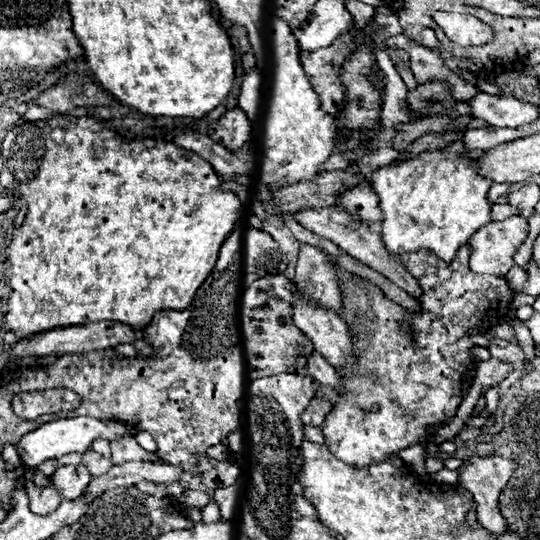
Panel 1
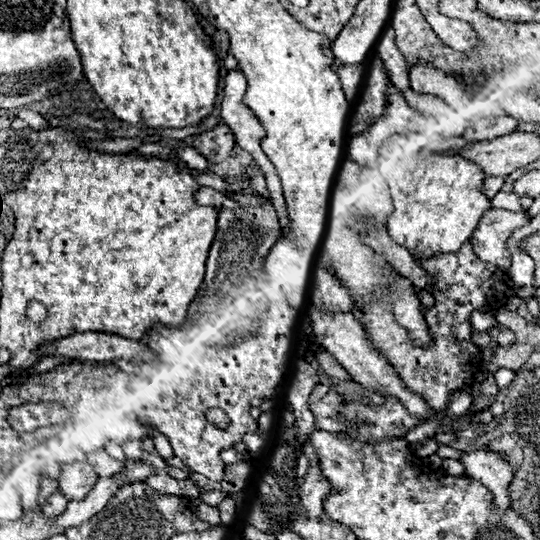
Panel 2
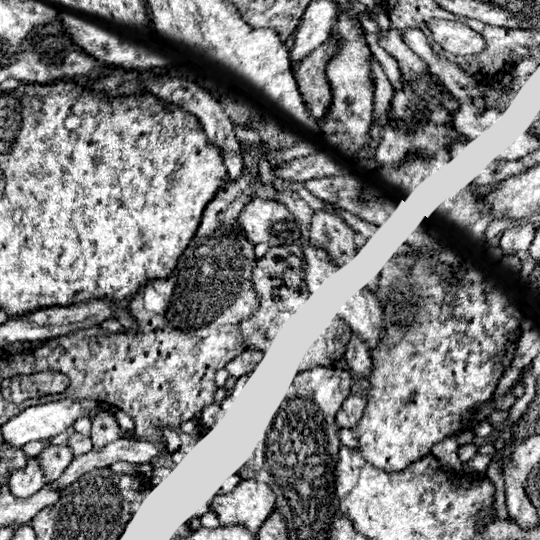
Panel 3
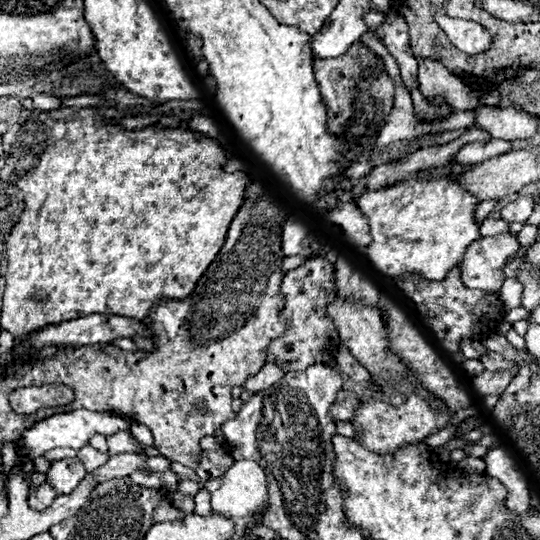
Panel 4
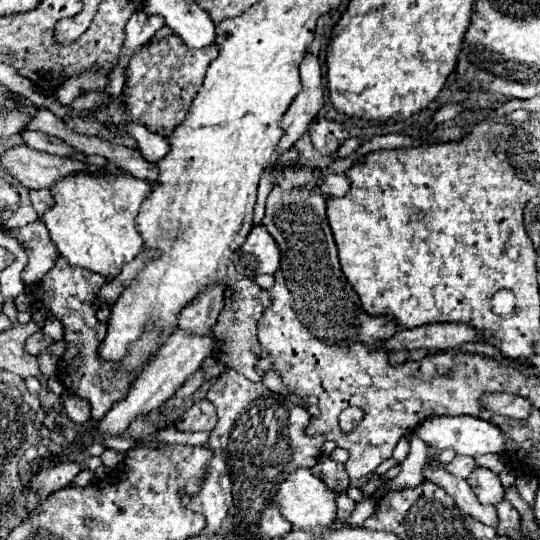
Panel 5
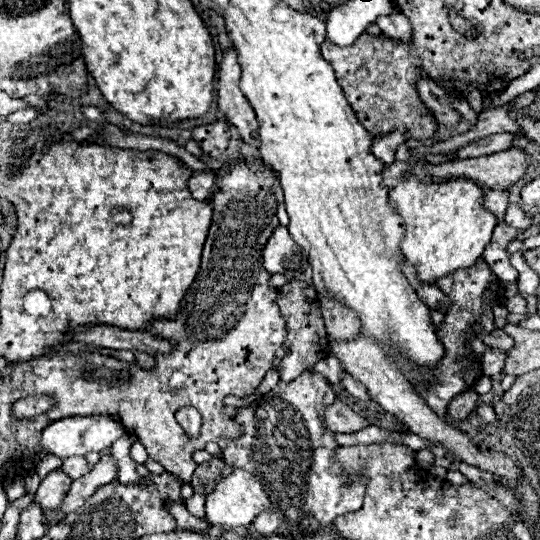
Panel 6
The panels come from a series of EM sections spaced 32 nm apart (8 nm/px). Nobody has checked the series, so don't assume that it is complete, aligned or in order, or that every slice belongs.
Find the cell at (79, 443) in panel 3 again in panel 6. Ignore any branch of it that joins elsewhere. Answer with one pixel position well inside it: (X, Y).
(75, 468)

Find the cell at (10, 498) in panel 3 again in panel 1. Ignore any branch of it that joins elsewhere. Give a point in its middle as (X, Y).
(21, 528)

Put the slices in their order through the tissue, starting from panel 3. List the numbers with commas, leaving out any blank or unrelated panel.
3, 1, 4, 2, 5, 6

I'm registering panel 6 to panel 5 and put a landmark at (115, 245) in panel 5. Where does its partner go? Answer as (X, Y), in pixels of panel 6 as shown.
(424, 245)

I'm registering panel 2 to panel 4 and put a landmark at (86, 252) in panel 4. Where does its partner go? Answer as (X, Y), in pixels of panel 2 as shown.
(78, 268)

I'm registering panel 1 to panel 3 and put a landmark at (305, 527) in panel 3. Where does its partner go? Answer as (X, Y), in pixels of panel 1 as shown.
(262, 512)

